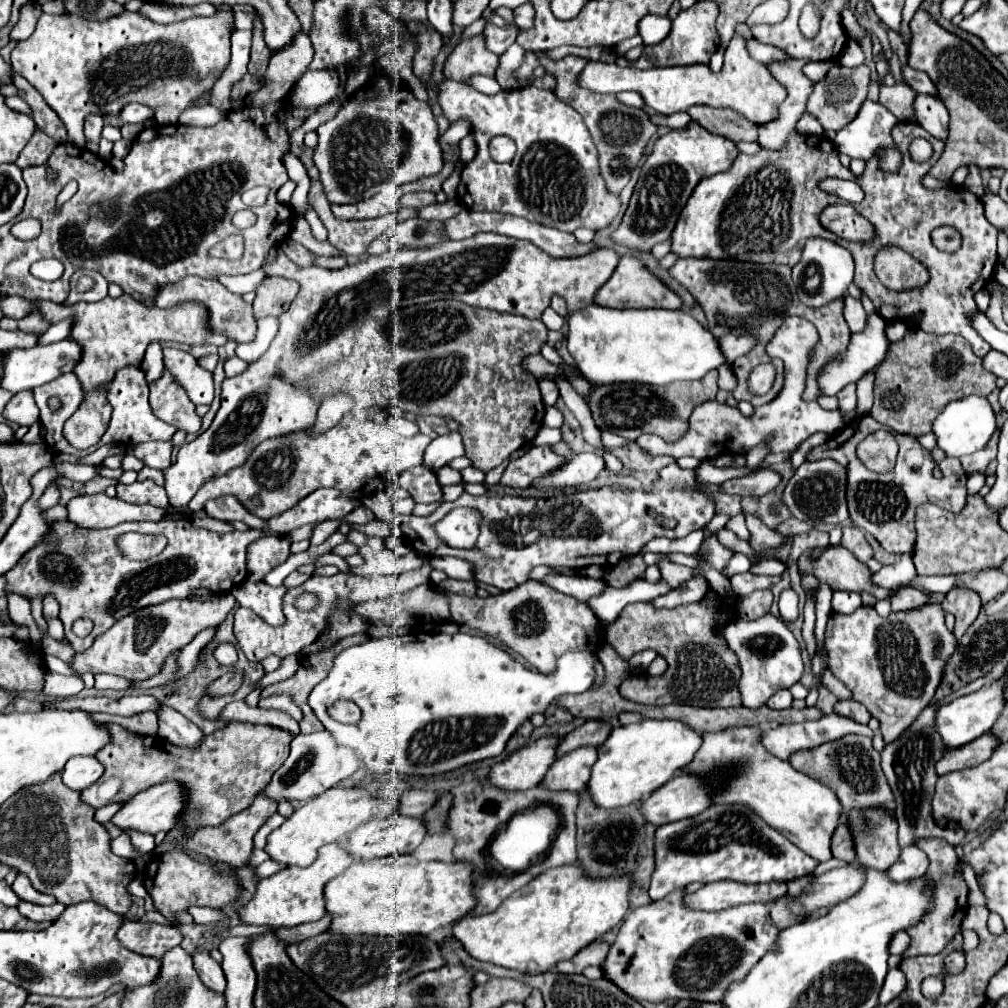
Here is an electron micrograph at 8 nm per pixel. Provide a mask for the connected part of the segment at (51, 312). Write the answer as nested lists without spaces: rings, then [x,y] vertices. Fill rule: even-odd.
[[[122,294],[120,298],[104,298],[98,302],[76,302],[72,306],[66,304],[54,304],[54,302],[42,302],[42,316],[50,320],[50,324],[58,324],[60,320],[74,318],[74,324],[70,328],[72,340],[78,340],[82,344],[82,360],[74,366],[74,372],[78,374],[78,380],[84,390],[84,400],[64,424],[64,438],[78,450],[94,446],[100,436],[104,434],[112,408],[106,400],[104,386],[114,380],[116,372],[132,362],[140,362],[144,358],[144,352],[148,344],[158,342],[182,342],[188,346],[194,344],[214,344],[222,346],[228,342],[226,336],[210,334],[208,332],[208,312],[204,306],[186,302],[170,310],[162,308],[146,308],[138,300],[134,300],[130,294]]]

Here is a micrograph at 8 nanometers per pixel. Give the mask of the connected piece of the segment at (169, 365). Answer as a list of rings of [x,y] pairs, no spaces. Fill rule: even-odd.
[[[164,348],[164,366],[186,388],[186,394],[196,406],[212,404],[213,374],[202,368],[192,354],[178,348]]]

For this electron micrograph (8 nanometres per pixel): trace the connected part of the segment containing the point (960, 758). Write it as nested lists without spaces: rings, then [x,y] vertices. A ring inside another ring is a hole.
[[[990,734],[980,736],[978,740],[962,746],[962,748],[948,748],[942,756],[942,760],[938,760],[936,764],[936,774],[944,776],[952,770],[962,770],[962,768],[970,768],[970,766],[978,766],[986,760],[986,756],[992,754],[992,750],[996,748],[998,740]]]

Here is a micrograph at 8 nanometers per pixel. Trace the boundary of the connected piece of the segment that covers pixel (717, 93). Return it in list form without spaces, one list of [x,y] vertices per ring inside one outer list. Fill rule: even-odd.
[[[734,36],[726,48],[724,66],[720,72],[712,72],[708,64],[692,64],[690,68],[650,68],[638,70],[632,66],[588,62],[584,72],[578,76],[578,86],[590,92],[616,94],[624,90],[638,92],[646,106],[658,114],[672,114],[678,110],[688,110],[694,104],[706,104],[714,108],[732,108],[744,114],[754,124],[768,124],[774,120],[778,106],[786,98],[786,88],[770,76],[764,64],[754,62],[746,54],[746,44],[742,36]]]

